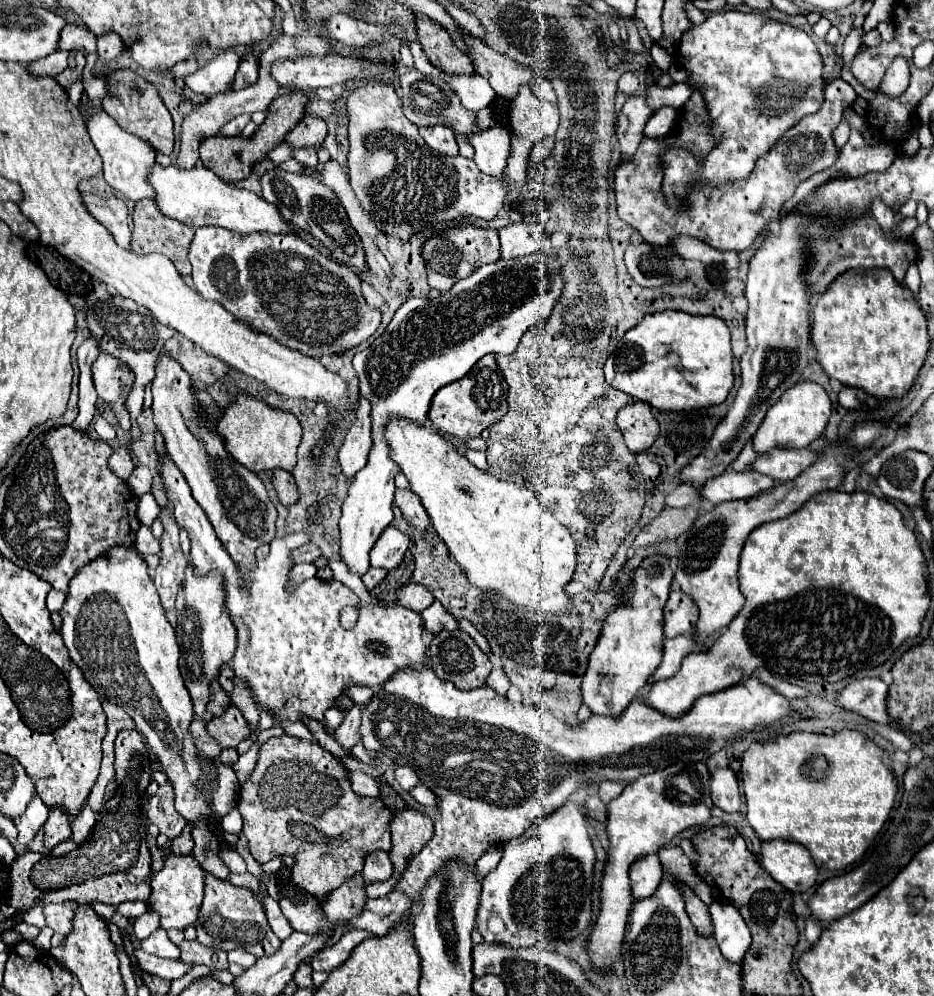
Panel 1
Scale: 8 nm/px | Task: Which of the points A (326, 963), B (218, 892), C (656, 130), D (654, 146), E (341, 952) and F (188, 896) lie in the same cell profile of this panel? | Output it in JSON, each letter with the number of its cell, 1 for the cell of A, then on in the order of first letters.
{"A":1,"B":2,"C":3,"D":4,"E":1,"F":5}

